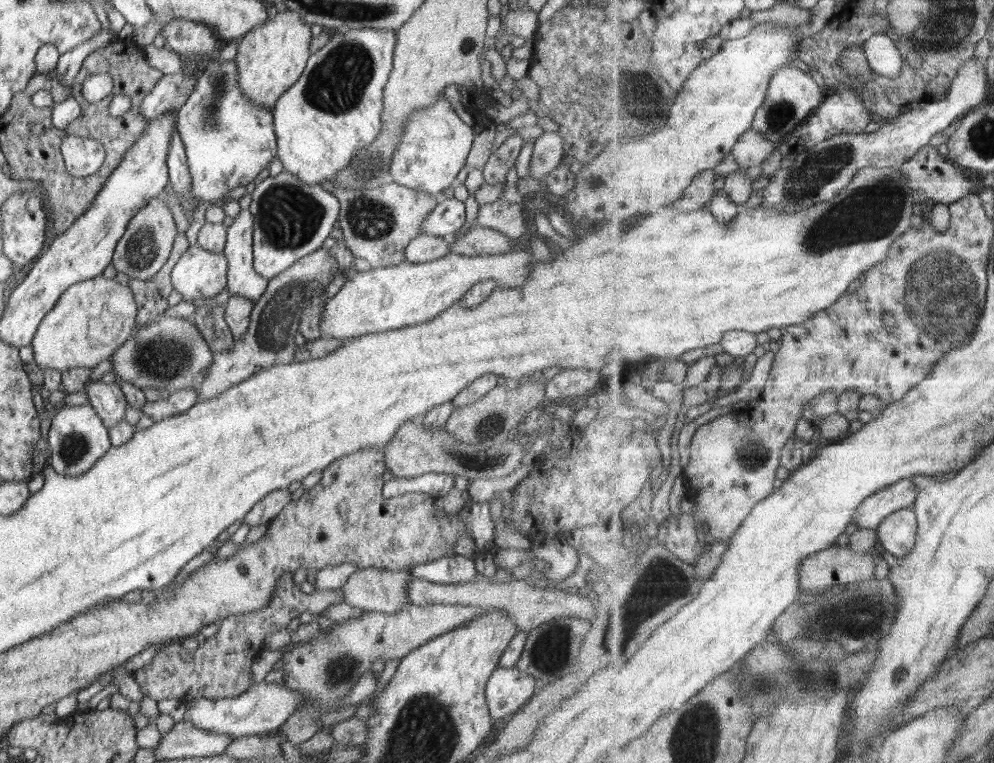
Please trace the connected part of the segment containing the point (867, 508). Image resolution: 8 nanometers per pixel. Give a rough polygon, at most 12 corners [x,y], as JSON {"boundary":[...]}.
{"boundary":[[911,478],[863,502],[855,529],[879,530],[890,515],[914,507],[919,484]]}

